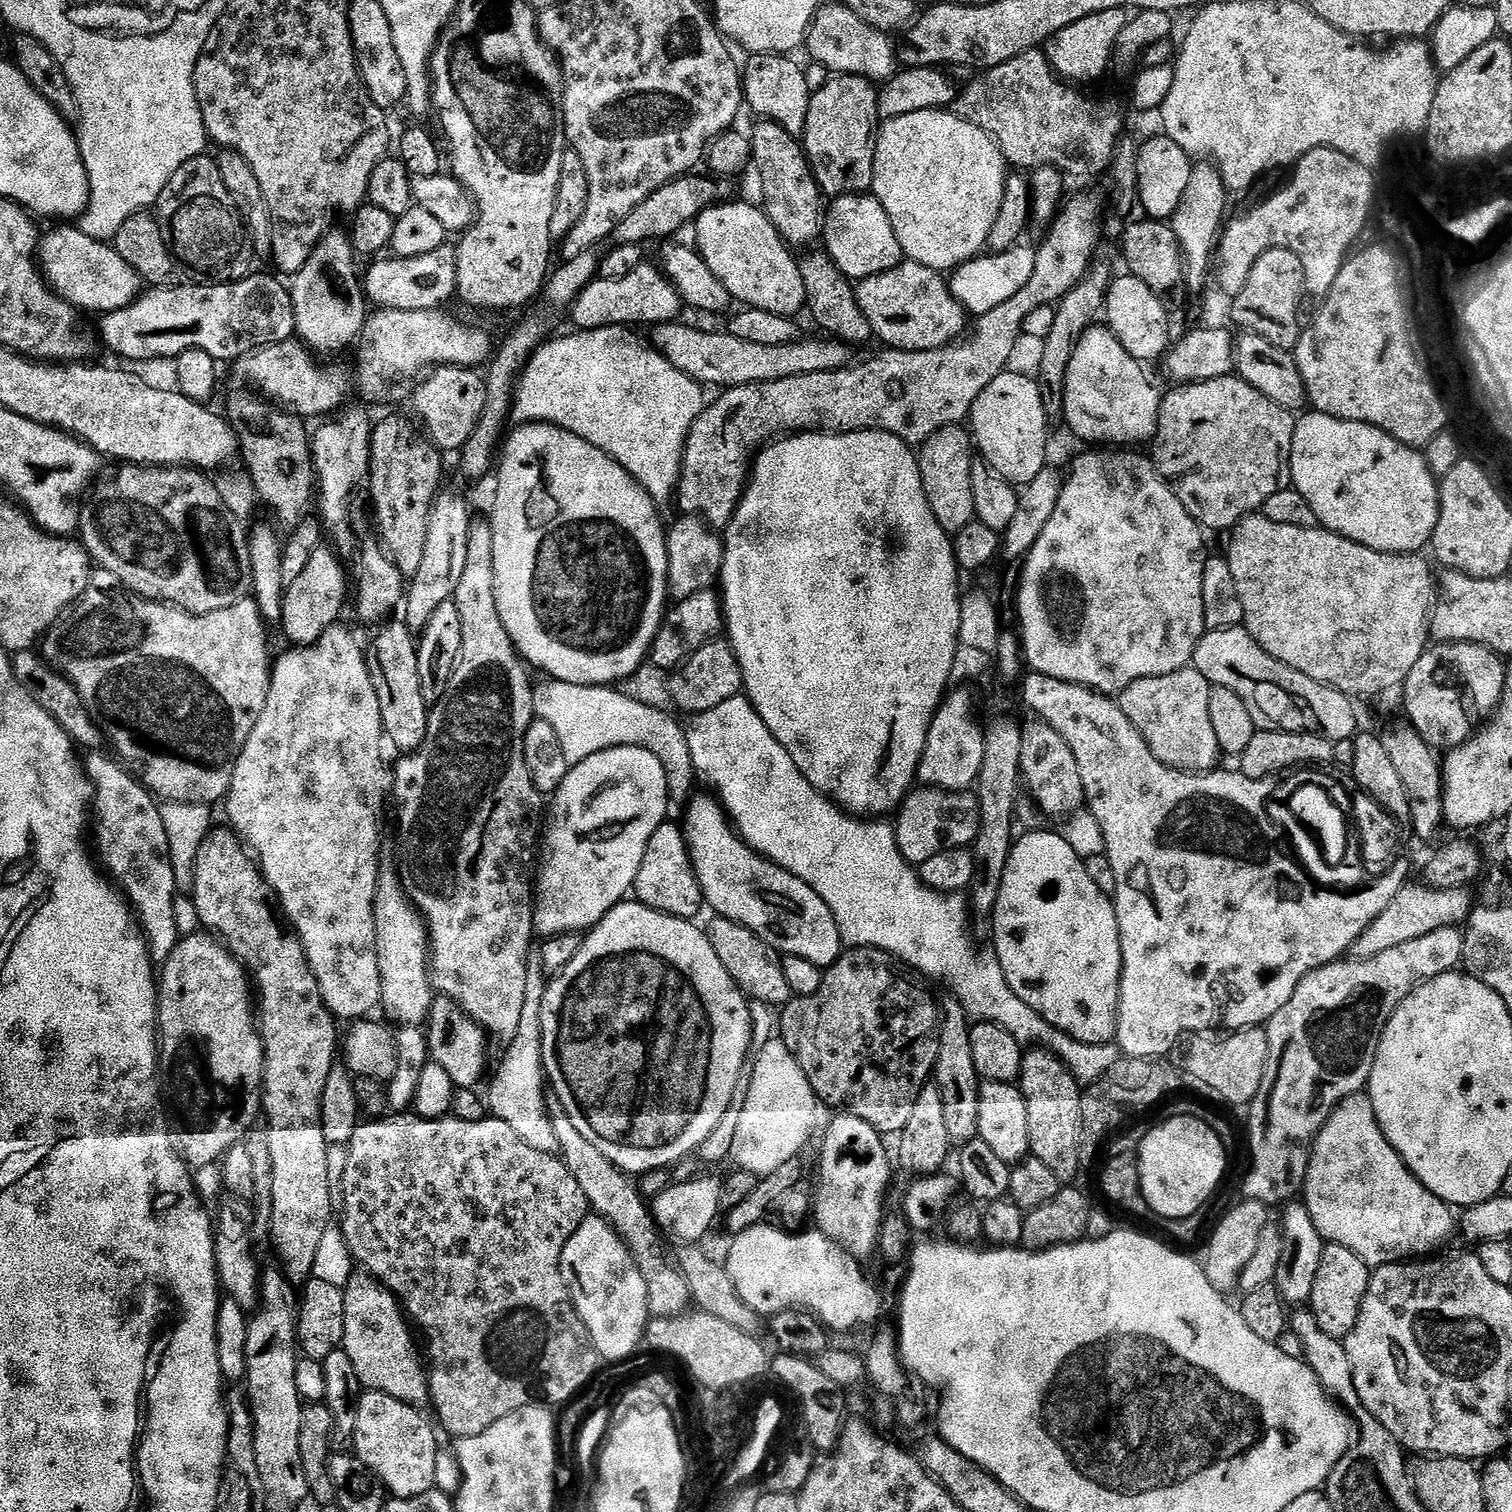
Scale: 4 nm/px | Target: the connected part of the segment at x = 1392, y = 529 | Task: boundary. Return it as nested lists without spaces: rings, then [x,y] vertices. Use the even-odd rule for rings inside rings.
[[[1315,410],[1305,411],[1296,422],[1291,487],[1310,502],[1319,527],[1379,552],[1416,554],[1427,549],[1440,513],[1438,480],[1428,469],[1423,451],[1398,442],[1373,424],[1350,422]]]

